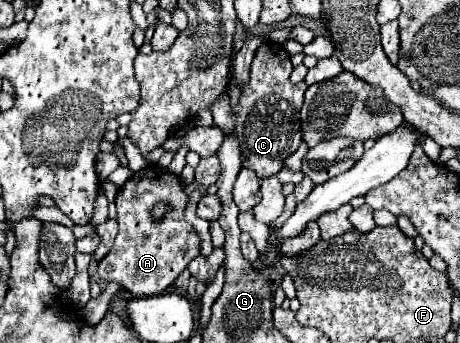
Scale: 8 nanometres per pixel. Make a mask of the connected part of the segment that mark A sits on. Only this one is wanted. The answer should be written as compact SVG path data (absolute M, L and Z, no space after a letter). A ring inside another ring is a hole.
M159 165L145 167L135 173L117 193L117 237L111 251L97 261L97 273L107 283L125 287L135 297L159 295L175 283L187 263L199 253L199 237L193 227L183 219L183 209L189 195L183 191L181 181L169 169ZM155 203L167 203L169 211L163 219L155 219L151 209Z

